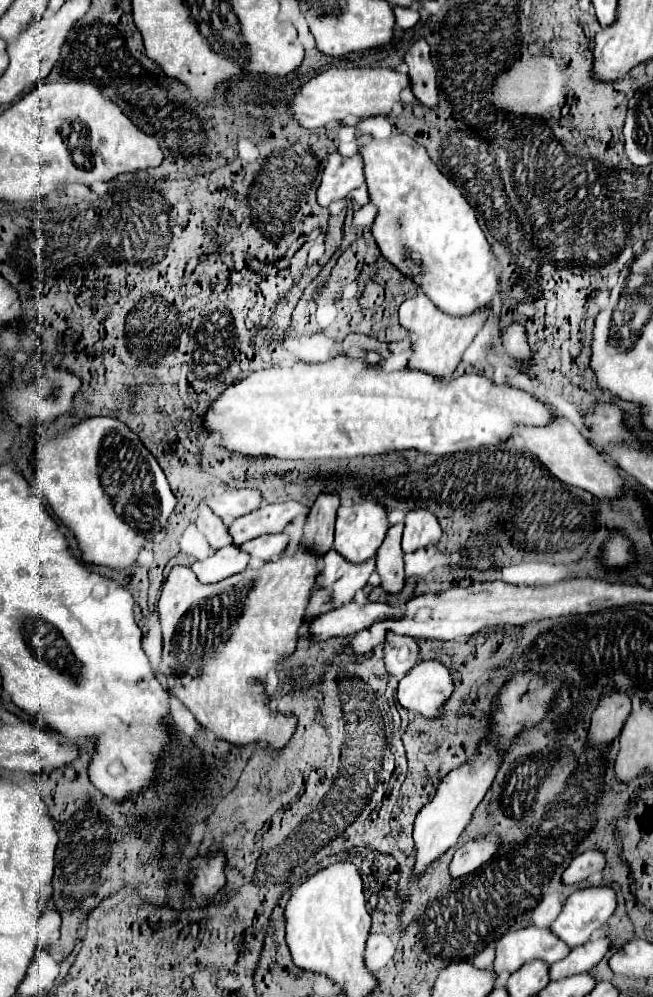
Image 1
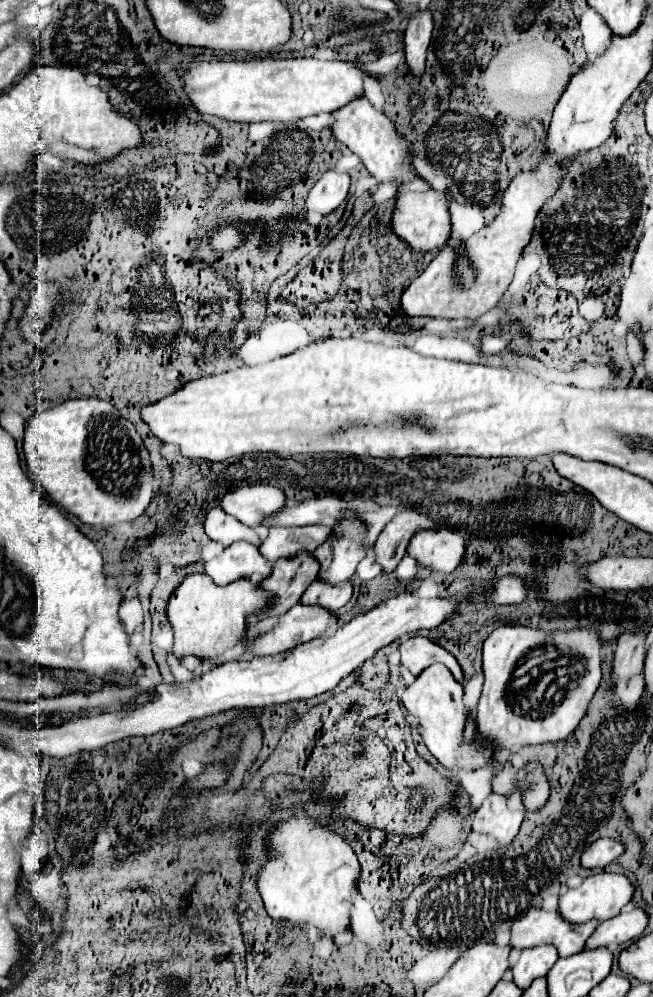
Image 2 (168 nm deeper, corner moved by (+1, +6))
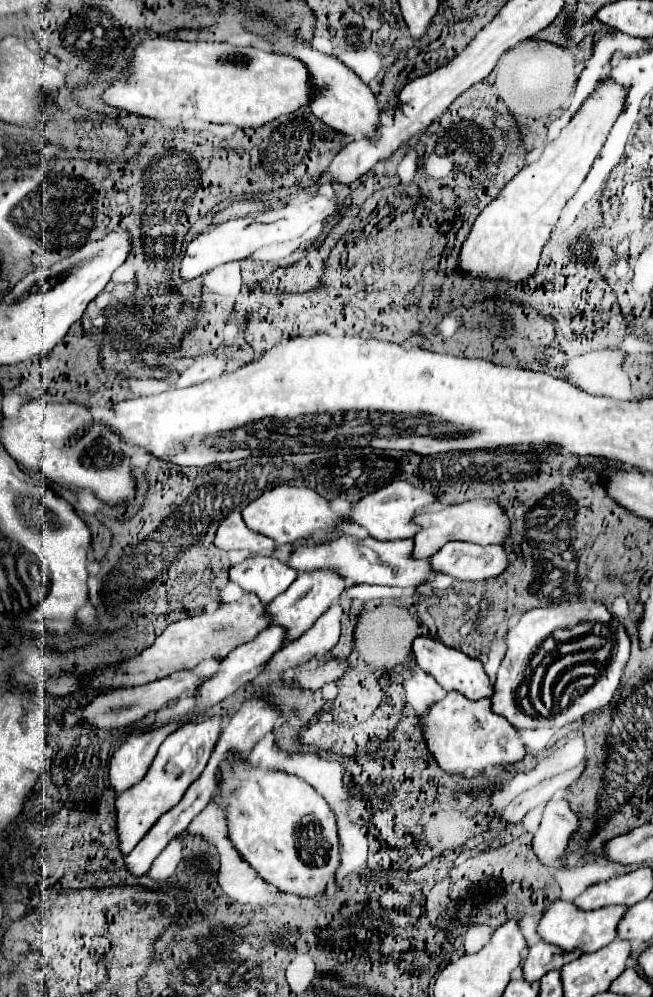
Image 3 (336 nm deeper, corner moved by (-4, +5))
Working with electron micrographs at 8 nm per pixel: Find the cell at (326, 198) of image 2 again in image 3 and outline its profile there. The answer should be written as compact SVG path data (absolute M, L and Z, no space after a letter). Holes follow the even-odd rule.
M325 195L319 197L311 197L303 203L291 203L287 207L281 209L271 209L265 211L257 217L247 217L247 219L235 219L235 221L227 221L223 225L217 225L215 229L209 229L205 233L201 233L199 237L195 237L185 253L181 255L181 267L179 267L179 275L181 279L189 281L195 279L207 271L211 271L217 265L229 263L229 261L241 261L251 257L255 251L263 249L263 247L271 247L277 243L285 243L285 241L295 241L299 239L303 233L307 233L313 225L323 223L329 215L333 215L337 211L337 203L335 199L329 199Z

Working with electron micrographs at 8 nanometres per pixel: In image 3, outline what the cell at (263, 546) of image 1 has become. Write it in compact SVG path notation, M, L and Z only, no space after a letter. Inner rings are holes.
M341 535L339 539L325 543L325 545L315 545L315 547L299 545L287 563L297 571L329 569L329 571L337 573L345 581L347 587L357 585L357 583L367 583L367 585L401 587L401 589L415 591L433 577L433 567L429 563L429 559L413 557L413 539L379 541L373 537L359 539L353 535Z

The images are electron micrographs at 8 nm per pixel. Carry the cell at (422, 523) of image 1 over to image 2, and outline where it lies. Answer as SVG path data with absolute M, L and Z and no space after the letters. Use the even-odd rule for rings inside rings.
M440 526L418 530L408 544L408 556L416 558L422 566L432 566L438 572L450 574L462 562L464 538Z

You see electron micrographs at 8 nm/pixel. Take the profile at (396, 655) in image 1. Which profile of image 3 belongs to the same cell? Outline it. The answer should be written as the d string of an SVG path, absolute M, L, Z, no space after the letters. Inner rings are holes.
M417 637L413 641L413 653L415 653L417 665L423 671L427 671L429 675L433 675L437 679L437 683L447 691L459 691L461 695L465 695L469 699L483 699L483 697L491 697L495 693L493 681L485 673L483 663L479 659L473 659L453 647L447 647L439 641L427 639L427 637Z

